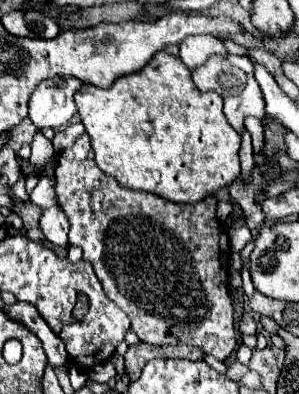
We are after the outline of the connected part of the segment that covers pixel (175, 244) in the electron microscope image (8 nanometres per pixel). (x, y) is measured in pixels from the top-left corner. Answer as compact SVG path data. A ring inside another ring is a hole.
M86 133L80 135L72 147L60 151L54 181L58 205L70 221L70 245L82 249L84 259L92 263L96 277L104 287L104 293L130 317L132 331L140 341L152 345L186 343L224 361L236 347L236 329L234 307L228 295L230 239L216 217L218 201L208 195L196 205L176 205L152 193L124 189L124 185L112 181L112 177L100 173Z

